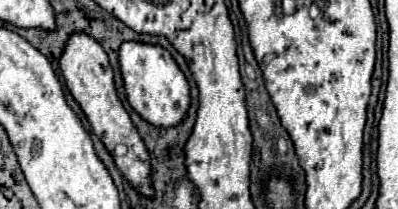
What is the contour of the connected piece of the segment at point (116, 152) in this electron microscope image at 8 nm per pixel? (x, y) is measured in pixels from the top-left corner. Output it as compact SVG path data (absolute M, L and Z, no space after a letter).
M74 31L68 35L68 41L64 45L58 65L64 75L68 91L72 93L76 103L82 107L94 133L112 153L112 157L114 157L116 165L122 169L124 177L132 185L138 185L138 189L142 189L142 193L150 193L150 185L146 185L146 181L150 181L150 155L148 155L134 123L130 121L130 115L126 113L126 109L122 107L118 95L116 95L114 75L112 75L108 55L102 49L102 45L94 37L82 33L82 31Z

